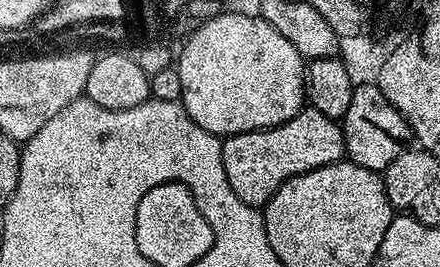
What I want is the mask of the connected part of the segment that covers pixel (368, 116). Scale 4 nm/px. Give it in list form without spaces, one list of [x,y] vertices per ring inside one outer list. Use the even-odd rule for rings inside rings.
[[[376,84],[354,85],[351,105],[348,106],[343,119],[343,129],[348,161],[378,172],[384,172],[387,164],[391,164],[391,160],[403,153],[411,142],[407,120],[387,100],[387,96],[383,96]]]

